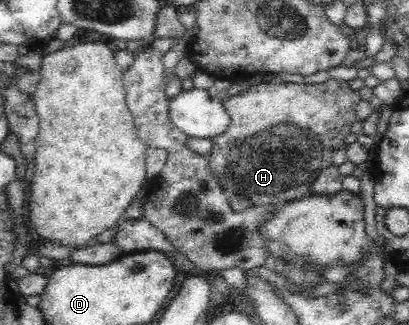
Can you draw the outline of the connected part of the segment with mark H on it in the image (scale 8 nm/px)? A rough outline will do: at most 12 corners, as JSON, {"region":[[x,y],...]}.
{"region":[[260,82],[222,98],[209,138],[228,196],[311,195],[357,121],[358,91]]}

